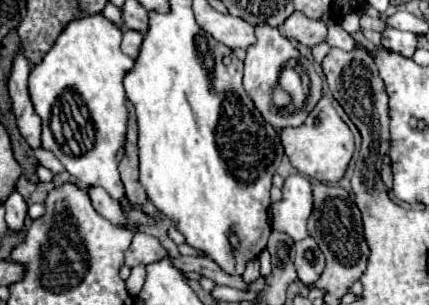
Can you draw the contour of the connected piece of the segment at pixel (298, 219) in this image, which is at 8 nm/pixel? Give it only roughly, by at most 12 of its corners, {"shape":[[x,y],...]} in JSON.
{"shape":[[285,178],[283,198],[271,204],[275,232],[307,238],[311,182]]}

